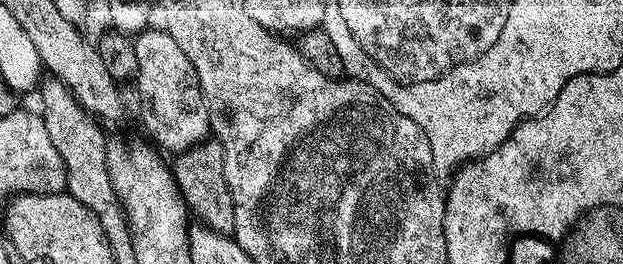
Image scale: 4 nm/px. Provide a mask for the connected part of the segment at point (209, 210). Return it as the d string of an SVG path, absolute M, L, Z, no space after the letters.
M209 138L200 144L179 153L171 161L172 177L180 188L182 198L188 204L189 213L196 216L203 227L223 232L235 233L234 202L230 194L230 186L226 186L226 170L224 169L224 151L219 140Z

